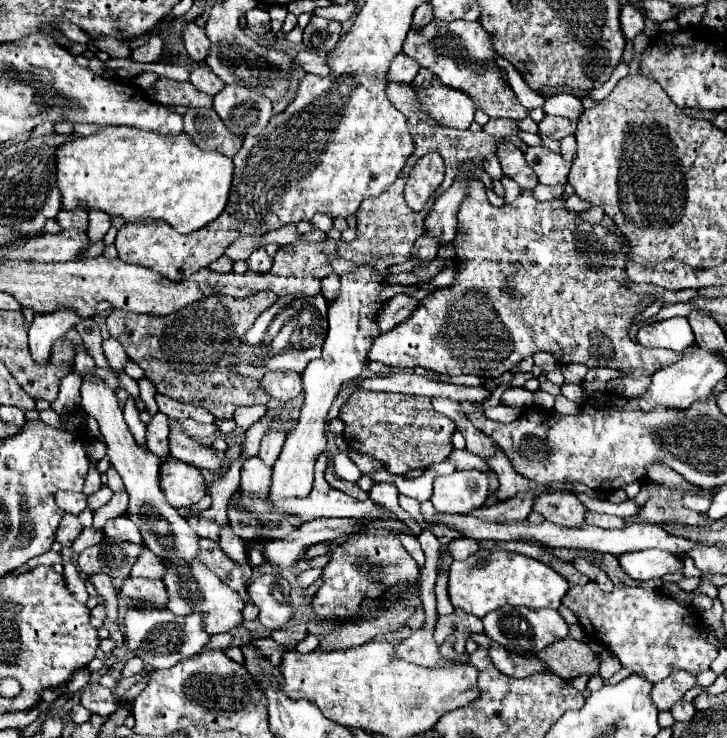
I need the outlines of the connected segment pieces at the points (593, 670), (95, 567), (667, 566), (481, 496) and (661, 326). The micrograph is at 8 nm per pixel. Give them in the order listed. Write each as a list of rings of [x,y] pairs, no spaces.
[[[572,637],[560,639],[548,647],[544,647],[536,655],[542,663],[548,665],[548,671],[554,675],[560,675],[562,679],[568,679],[568,675],[578,677],[578,675],[596,675],[598,673],[598,657],[592,653],[592,649],[576,641]]]
[[[104,539],[102,543],[88,547],[80,553],[78,569],[84,575],[104,573],[110,577],[126,579],[130,575],[132,561],[136,561],[136,555],[140,555],[142,549],[144,549],[144,545],[136,547],[134,543]]]
[[[644,549],[622,553],[616,557],[624,573],[636,581],[648,581],[654,577],[662,577],[666,573],[674,573],[682,569],[682,563],[676,555],[662,549]]]
[[[454,471],[448,477],[434,481],[432,503],[436,511],[446,513],[470,513],[472,509],[484,507],[488,499],[490,475],[486,471]]]
[[[670,317],[642,327],[638,331],[638,343],[644,347],[662,347],[680,353],[696,341],[686,317]]]

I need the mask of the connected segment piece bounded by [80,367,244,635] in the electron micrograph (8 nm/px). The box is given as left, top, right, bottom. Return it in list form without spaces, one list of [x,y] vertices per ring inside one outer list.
[[[96,367],[92,371],[86,371],[82,375],[82,403],[80,407],[92,415],[100,431],[106,439],[106,455],[110,457],[112,467],[118,471],[118,475],[124,481],[124,487],[130,495],[130,505],[128,513],[130,519],[140,527],[144,545],[160,557],[160,561],[166,567],[166,575],[162,577],[166,591],[168,591],[168,609],[176,615],[190,615],[194,611],[202,611],[206,617],[206,631],[210,635],[216,633],[226,633],[232,627],[242,623],[242,607],[244,601],[242,597],[232,591],[228,585],[224,585],[204,563],[198,561],[200,553],[200,537],[198,533],[186,523],[186,519],[180,515],[178,509],[174,509],[162,489],[160,489],[160,459],[148,451],[140,451],[136,447],[136,441],[132,439],[132,433],[128,431],[128,425],[124,423],[122,409],[118,407],[118,397],[116,391],[106,385],[104,379],[100,379],[96,373]]]

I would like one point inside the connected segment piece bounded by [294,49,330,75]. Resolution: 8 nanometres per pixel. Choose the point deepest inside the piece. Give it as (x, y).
(308, 61)

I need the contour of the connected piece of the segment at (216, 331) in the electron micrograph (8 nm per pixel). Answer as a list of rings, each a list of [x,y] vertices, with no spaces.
[[[258,291],[244,299],[214,293],[166,317],[140,315],[140,313],[114,309],[106,319],[106,325],[110,335],[122,343],[128,357],[144,369],[146,377],[154,383],[158,393],[166,397],[174,397],[184,403],[206,407],[216,419],[232,419],[232,413],[242,405],[258,405],[258,403],[266,405],[270,401],[270,395],[260,389],[260,379],[240,375],[236,371],[234,359],[236,359],[236,353],[240,351],[240,339],[244,337],[248,327],[252,327],[258,315],[262,315],[276,301],[278,301],[278,295],[272,291]]]

